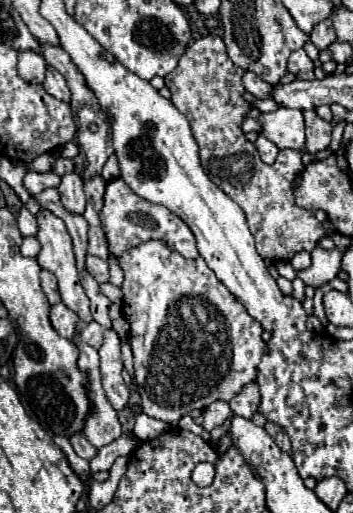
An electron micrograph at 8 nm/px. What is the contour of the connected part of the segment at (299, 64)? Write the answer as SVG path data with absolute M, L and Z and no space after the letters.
M304 50L292 52L292 56L290 56L290 60L288 60L288 72L296 74L300 80L312 80L312 78L314 78L312 60L306 56Z

